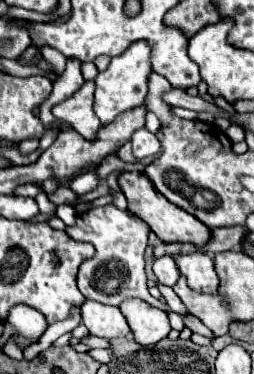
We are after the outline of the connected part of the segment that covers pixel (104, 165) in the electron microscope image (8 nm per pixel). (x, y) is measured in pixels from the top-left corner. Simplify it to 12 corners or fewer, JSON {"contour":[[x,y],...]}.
{"contour":[[112,153],[98,167],[100,179],[112,171],[122,173],[126,163]]}

